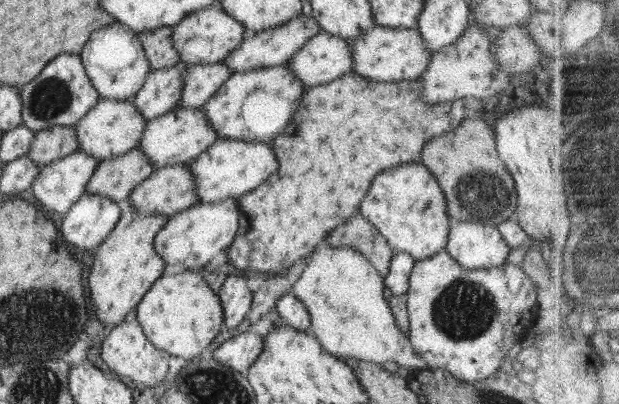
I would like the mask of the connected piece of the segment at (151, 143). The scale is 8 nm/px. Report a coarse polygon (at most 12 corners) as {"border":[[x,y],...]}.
{"border":[[201,108],[146,123],[138,146],[155,170],[191,164],[219,138]]}

